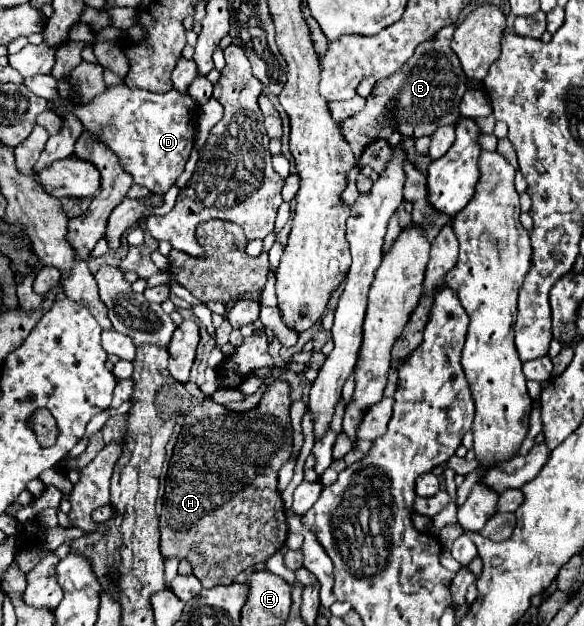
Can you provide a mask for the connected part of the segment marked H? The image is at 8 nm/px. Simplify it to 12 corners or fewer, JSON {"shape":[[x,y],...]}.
{"shape":[[288,383],[210,397],[166,473],[160,551],[230,585],[288,537]]}

